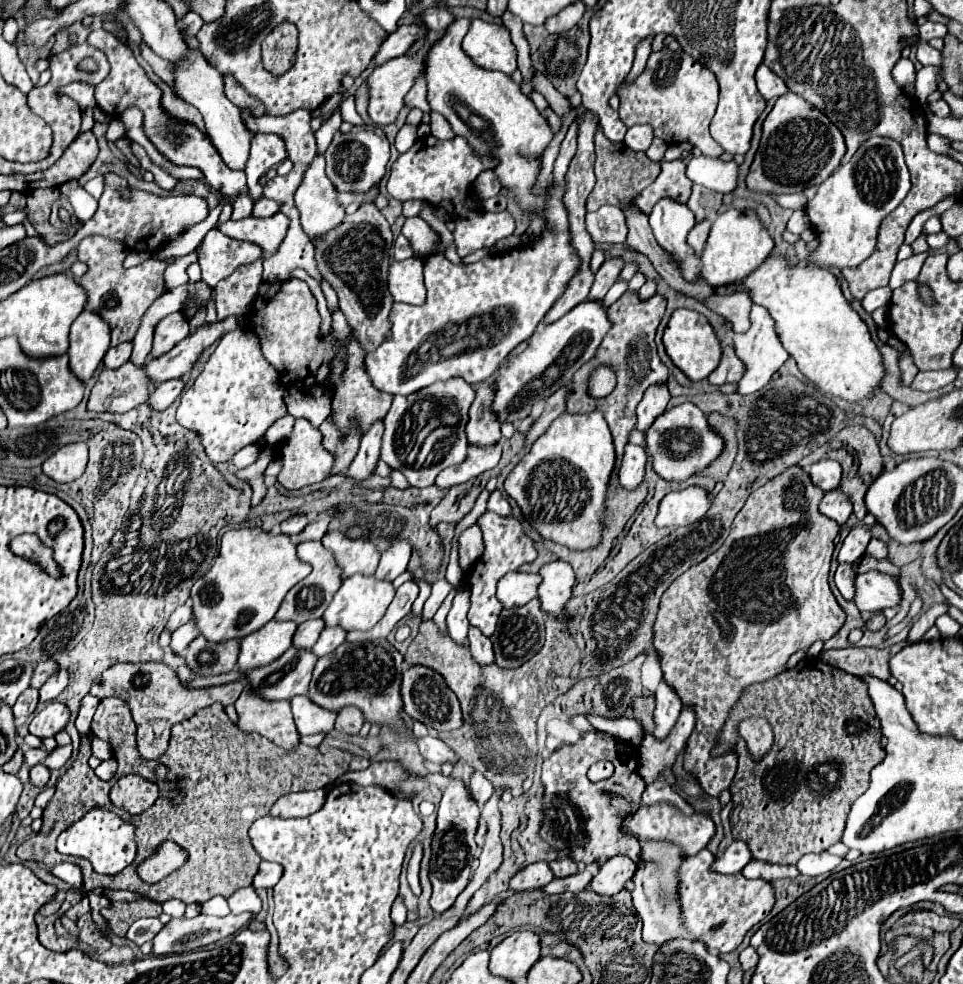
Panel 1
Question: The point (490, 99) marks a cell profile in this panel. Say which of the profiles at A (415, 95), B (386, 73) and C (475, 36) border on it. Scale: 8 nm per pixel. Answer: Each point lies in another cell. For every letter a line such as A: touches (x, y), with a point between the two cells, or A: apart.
A: touches (426, 93)
B: touches (424, 56)
C: touches (473, 60)

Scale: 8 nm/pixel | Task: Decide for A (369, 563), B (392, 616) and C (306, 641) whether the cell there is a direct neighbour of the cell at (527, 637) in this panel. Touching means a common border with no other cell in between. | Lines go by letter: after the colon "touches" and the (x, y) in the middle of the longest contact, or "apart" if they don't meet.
A: apart
B: apart
C: apart

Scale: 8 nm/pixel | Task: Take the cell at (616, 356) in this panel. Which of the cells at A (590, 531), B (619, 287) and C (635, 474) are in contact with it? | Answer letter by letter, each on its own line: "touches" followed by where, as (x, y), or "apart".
A: touches (611, 438)
B: touches (617, 299)
C: touches (621, 463)

